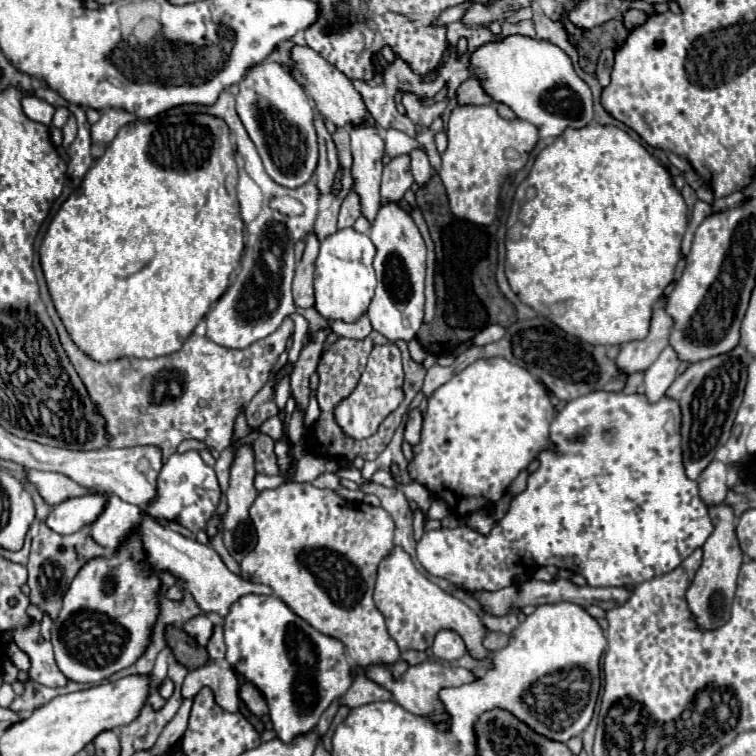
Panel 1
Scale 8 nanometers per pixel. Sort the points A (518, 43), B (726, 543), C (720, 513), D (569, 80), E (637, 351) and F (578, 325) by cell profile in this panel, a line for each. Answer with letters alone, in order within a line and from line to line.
A D
B C
E
F

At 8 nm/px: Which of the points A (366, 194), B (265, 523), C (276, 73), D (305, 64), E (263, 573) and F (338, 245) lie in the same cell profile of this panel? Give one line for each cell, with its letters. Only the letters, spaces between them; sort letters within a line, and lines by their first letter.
A
B E
C
D
F

